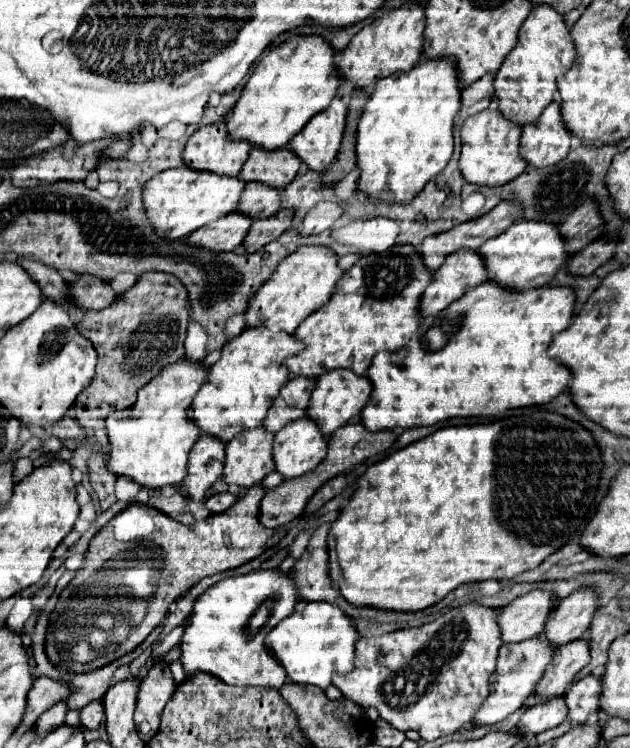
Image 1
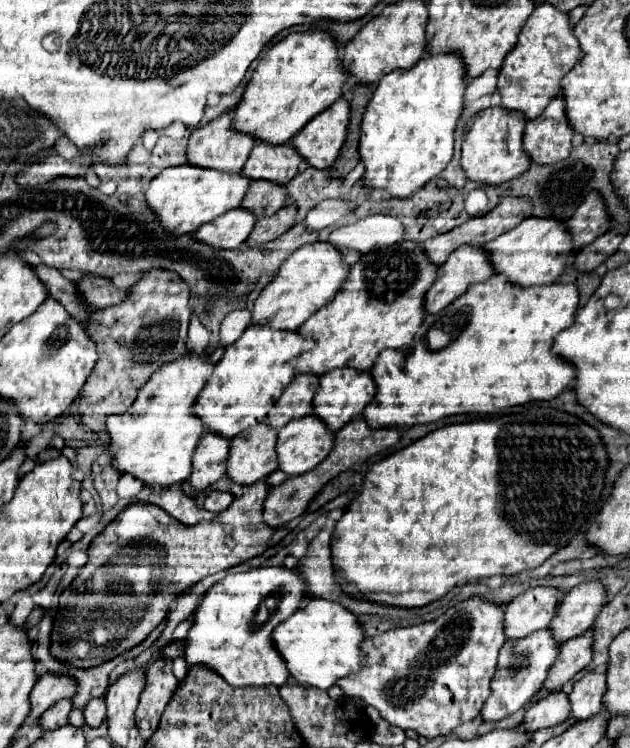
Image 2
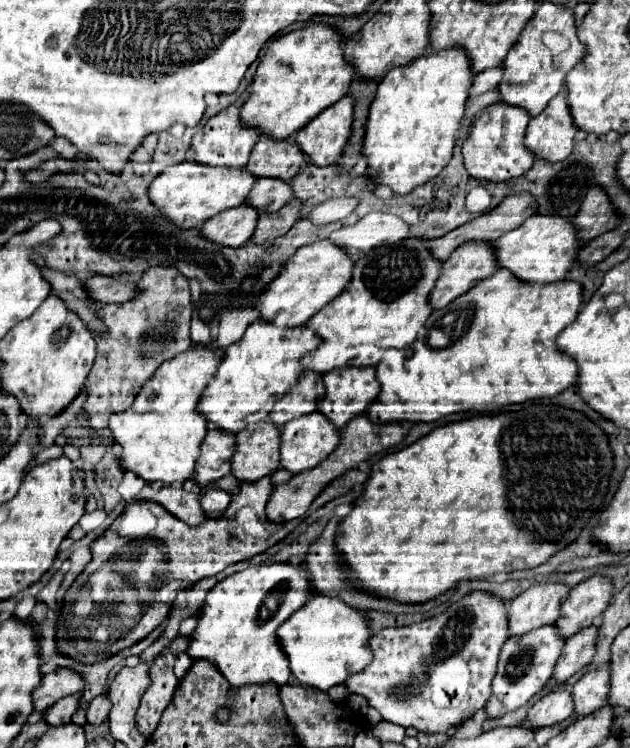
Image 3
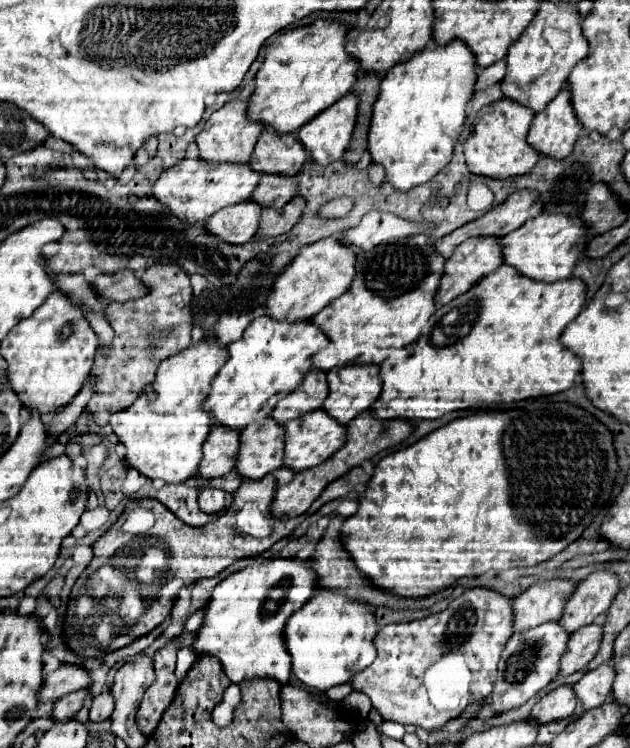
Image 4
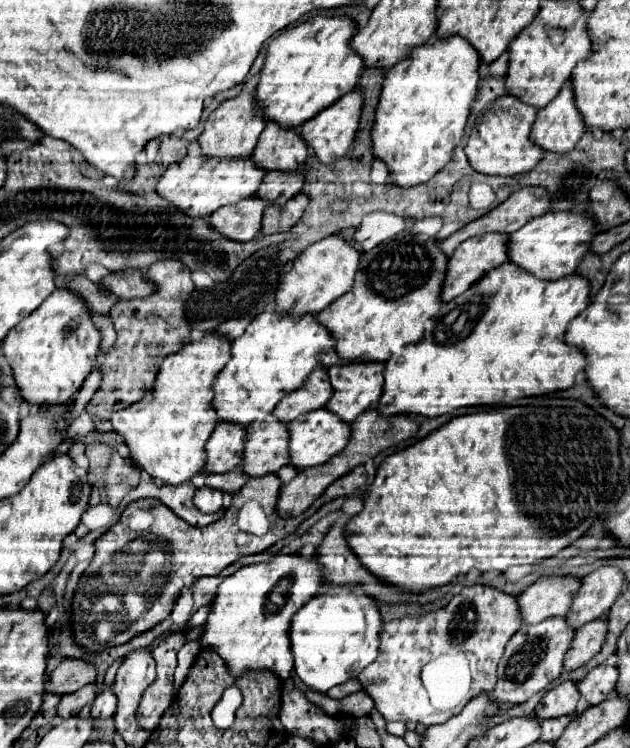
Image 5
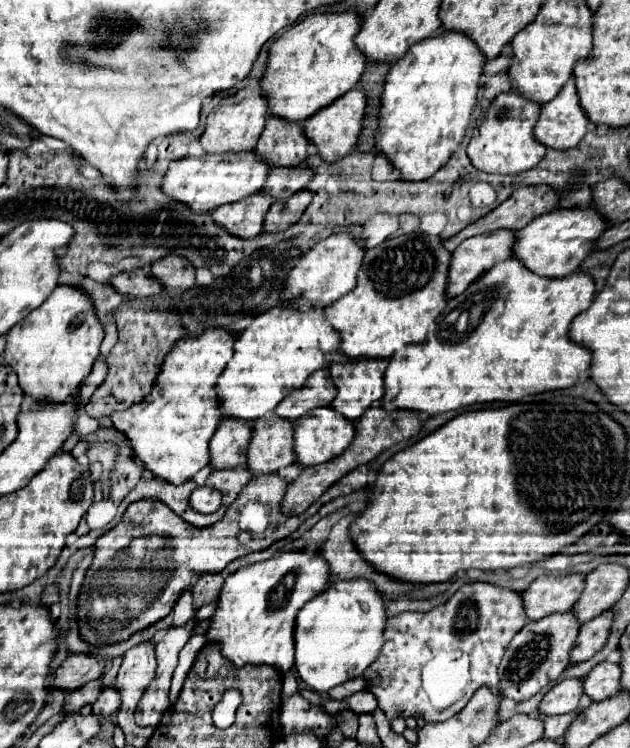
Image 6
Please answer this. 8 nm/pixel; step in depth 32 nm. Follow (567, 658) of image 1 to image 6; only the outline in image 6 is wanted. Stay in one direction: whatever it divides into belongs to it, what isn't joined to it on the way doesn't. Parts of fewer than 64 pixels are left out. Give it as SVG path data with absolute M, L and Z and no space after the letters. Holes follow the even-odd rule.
M608 610L608 612L602 612L598 618L590 620L588 624L580 626L580 636L572 648L572 660L568 660L568 666L590 660L606 644L612 618L614 614L612 610Z

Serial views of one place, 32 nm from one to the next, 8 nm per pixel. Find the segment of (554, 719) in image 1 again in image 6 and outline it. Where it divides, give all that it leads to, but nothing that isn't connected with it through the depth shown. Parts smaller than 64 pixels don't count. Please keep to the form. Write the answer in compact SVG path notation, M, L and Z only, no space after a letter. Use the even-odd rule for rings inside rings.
M562 680L546 692L538 710L544 716L558 716L558 714L574 712L578 708L582 694L584 694L582 680Z

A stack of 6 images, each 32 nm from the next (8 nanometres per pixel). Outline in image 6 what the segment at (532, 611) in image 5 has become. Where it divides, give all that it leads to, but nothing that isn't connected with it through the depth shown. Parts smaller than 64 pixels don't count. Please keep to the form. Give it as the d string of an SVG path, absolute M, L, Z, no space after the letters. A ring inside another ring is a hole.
M542 574L522 594L528 622L572 610L584 588L584 574Z

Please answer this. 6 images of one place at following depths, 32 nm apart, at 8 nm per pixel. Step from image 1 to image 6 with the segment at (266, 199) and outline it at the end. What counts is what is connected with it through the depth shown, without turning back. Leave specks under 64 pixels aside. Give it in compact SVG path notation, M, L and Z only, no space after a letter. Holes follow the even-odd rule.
M272 168L260 192L272 196L276 202L284 202L292 194L304 190L312 174L314 172L310 168Z

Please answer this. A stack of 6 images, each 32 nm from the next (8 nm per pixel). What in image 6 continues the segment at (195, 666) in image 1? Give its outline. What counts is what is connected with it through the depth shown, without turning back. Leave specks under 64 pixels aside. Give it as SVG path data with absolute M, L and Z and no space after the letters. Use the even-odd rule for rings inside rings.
M282 552L266 562L244 566L224 580L216 612L210 616L206 642L218 644L220 654L234 668L264 664L286 674L294 666L296 612L312 596L318 596L328 582L328 564L320 552Z

